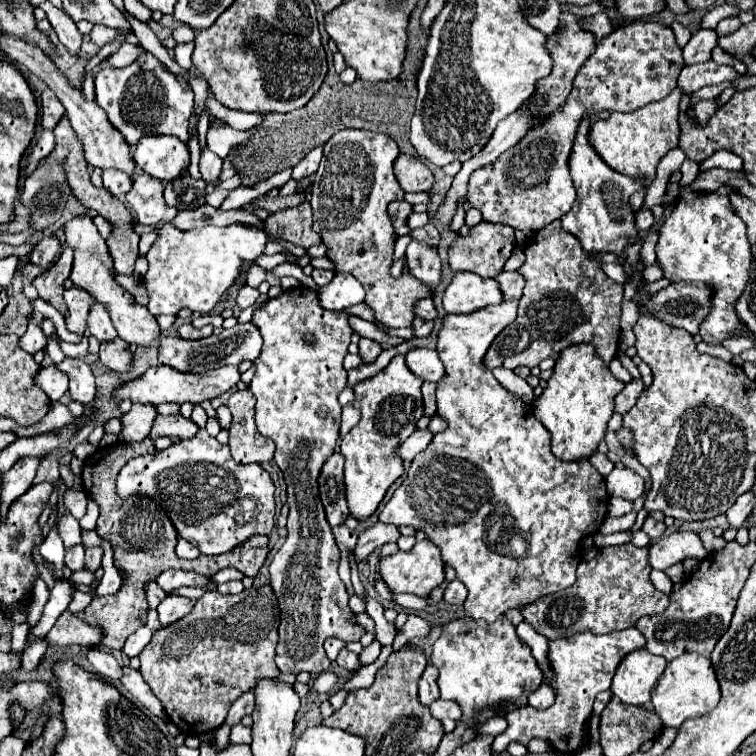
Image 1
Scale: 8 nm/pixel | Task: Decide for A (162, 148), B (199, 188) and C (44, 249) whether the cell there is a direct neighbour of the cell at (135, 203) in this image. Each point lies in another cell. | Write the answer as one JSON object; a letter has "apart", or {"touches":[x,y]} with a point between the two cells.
{"A":{"touches":[151,176]},"B":{"touches":[164,200]},"C":"apart"}

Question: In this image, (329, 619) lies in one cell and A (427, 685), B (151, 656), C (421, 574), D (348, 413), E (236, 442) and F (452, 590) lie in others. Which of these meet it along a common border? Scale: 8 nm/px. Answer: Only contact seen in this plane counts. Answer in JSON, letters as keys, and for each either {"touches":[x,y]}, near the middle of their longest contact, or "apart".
{"A":"apart","B":{"touches":[278,626]},"C":"apart","D":{"touches":[339,422]},"E":{"touches":[257,427]},"F":"apart"}

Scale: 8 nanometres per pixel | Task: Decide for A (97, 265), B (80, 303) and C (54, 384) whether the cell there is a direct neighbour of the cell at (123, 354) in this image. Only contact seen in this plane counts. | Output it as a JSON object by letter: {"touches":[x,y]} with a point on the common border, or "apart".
{"A":{"touches":[124,340]},"B":"apart","C":"apart"}

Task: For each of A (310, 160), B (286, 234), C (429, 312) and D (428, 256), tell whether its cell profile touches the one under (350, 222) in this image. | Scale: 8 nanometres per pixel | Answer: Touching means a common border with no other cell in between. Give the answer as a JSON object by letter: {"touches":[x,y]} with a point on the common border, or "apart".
{"A":{"touches":[319,162]},"B":{"touches":[311,223]},"C":{"touches":[417,302]},"D":{"touches":[421,280]}}

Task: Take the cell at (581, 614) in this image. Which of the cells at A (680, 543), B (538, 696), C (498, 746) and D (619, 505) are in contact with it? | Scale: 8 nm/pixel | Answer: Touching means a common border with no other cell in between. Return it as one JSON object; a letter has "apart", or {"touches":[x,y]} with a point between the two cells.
{"A":{"touches":[647,559]},"B":"apart","C":{"touches":[592,632]},"D":"apart"}

